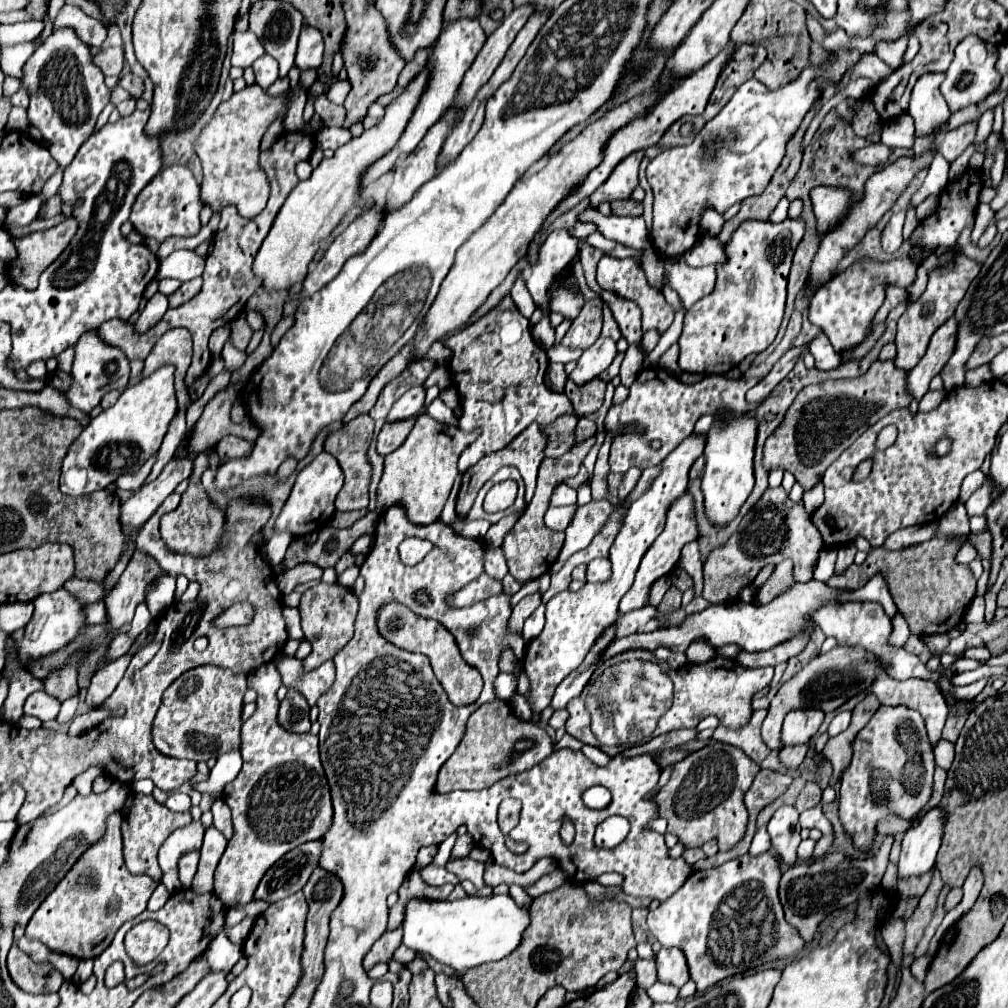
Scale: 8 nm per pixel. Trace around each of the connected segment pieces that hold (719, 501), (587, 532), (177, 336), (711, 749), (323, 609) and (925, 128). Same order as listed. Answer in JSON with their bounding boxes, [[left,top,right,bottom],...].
[[701,412,757,528],[557,500,619,564],[143,328,192,411],[657,740,759,852],[301,584,359,670],[909,72,951,134]]

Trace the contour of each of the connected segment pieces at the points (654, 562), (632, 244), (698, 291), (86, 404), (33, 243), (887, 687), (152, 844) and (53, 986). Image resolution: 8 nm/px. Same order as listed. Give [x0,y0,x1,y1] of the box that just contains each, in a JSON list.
[[619,494,697,614],[579,208,651,248],[665,258,715,310],[67,330,129,414],[9,218,77,290],[871,668,947,746],[123,794,193,882],[7,946,63,994]]

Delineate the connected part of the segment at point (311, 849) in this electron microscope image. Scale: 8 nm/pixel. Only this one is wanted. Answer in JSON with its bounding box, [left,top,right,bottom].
[253,840,323,902]

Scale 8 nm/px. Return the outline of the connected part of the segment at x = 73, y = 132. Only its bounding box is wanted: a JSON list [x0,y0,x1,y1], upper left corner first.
[21,28,111,168]

